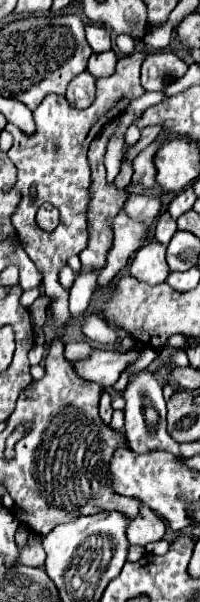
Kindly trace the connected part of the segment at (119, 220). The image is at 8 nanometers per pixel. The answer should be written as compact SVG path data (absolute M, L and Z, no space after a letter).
M124 210L116 216L116 220L114 220L114 244L108 252L106 266L100 270L100 276L98 276L100 286L110 284L110 280L124 268L124 264L128 262L132 252L136 252L144 244L146 232L148 232L146 224L134 222L132 218L126 216Z

